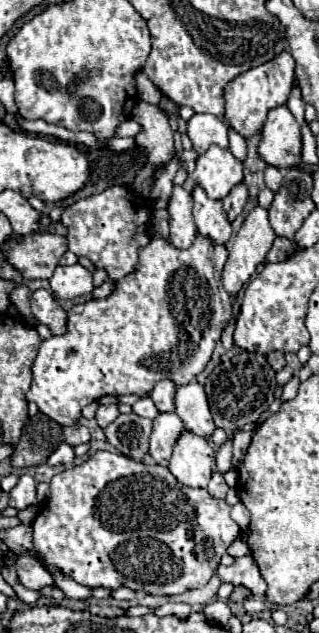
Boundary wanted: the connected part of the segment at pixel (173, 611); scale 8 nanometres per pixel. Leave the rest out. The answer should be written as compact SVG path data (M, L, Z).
M166 603L166 605L154 609L154 613L158 617L166 617L166 615L188 615L190 611L192 611L192 607L186 605L186 603Z

